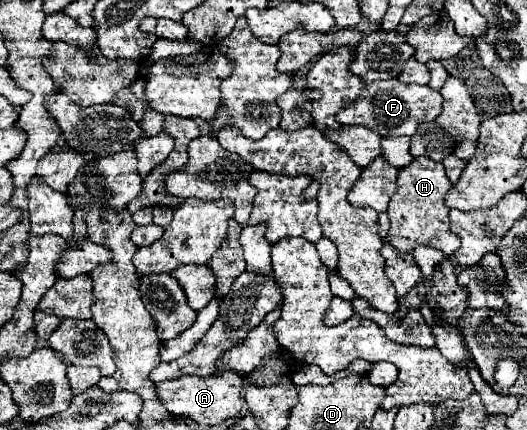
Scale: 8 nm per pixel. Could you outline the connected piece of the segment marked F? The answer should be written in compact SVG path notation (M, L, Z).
M377 80L365 84L361 94L357 96L355 104L343 108L337 114L337 122L349 126L349 124L361 124L383 138L393 136L413 136L417 126L421 122L433 122L441 114L443 98L439 92L429 90L429 86L421 84L405 84L401 80Z

